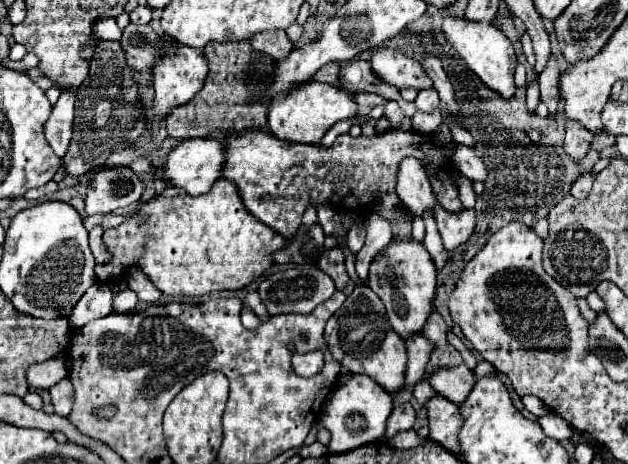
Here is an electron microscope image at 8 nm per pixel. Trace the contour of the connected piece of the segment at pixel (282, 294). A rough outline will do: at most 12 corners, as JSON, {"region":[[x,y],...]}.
{"region":[[315,265],[259,285],[269,315],[311,313],[335,285]]}

